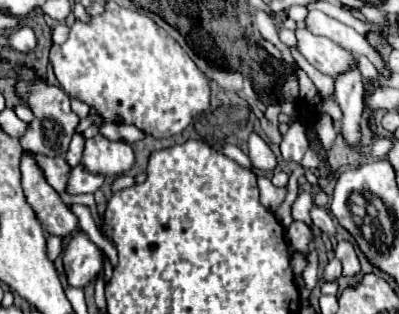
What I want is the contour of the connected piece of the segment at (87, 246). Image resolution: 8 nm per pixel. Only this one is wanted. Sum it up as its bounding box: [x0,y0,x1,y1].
[62,233,102,287]

